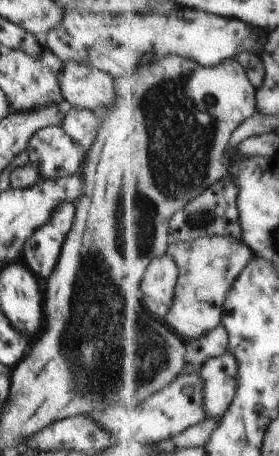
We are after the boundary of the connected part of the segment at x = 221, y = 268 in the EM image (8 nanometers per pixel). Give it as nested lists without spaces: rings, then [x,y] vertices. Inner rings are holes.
[[[208,236],[192,243],[174,242],[170,245],[172,255],[181,268],[181,283],[177,288],[177,302],[164,319],[180,336],[194,340],[202,338],[225,322],[226,303],[230,292],[238,282],[242,272],[248,268],[256,256],[253,248],[243,239],[234,236]]]

